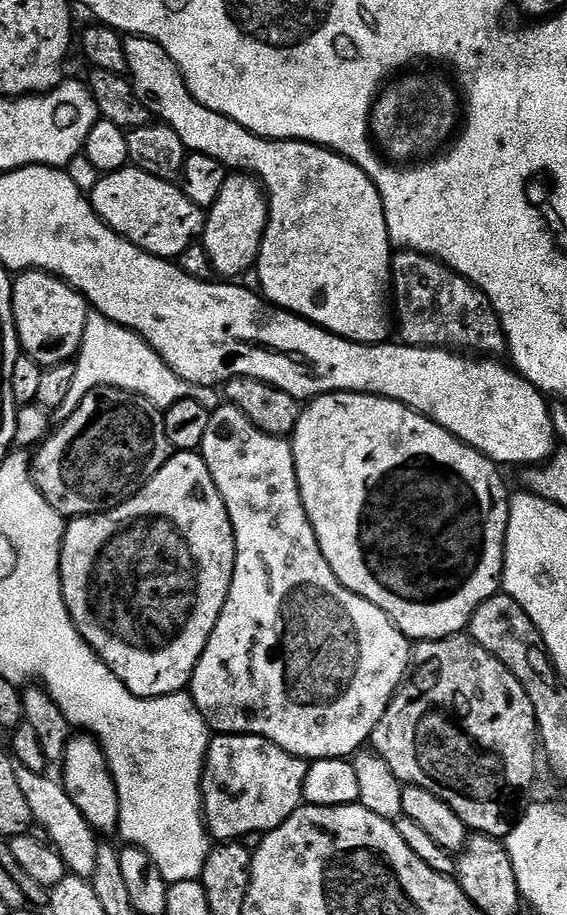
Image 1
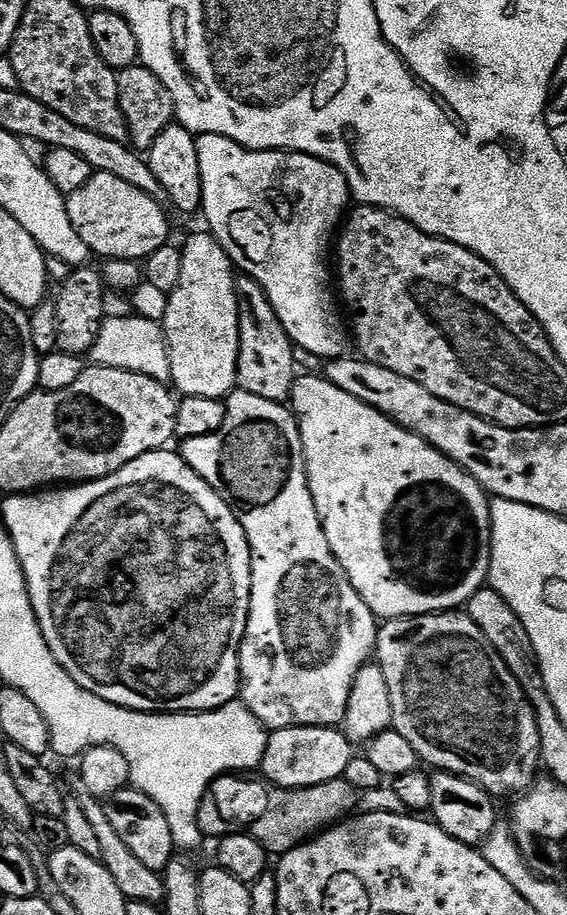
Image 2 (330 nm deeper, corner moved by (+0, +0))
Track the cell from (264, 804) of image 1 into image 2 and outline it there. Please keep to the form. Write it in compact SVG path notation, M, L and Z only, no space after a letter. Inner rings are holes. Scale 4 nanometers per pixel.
M295 724L292 728L275 729L269 735L259 771L264 772L263 779L269 785L277 784L277 789L309 788L322 782L341 779L353 755L354 746L344 737L339 727L315 728Z

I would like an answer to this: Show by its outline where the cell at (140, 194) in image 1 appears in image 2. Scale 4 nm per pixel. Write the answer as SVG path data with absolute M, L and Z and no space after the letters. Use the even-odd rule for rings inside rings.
M96 172L67 201L70 222L78 230L78 238L86 242L89 253L97 252L108 260L143 262L158 246L169 243L168 216L160 209L161 201L130 186L130 182L122 182L122 178L114 178L114 174Z

